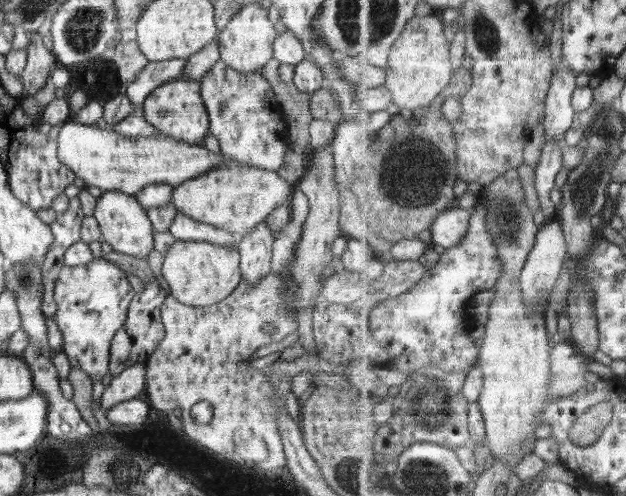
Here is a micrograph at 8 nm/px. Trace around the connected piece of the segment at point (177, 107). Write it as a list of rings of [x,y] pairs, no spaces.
[[[179,77],[158,86],[145,98],[143,114],[148,124],[165,137],[200,144],[209,132],[209,117],[201,98],[199,80]]]

